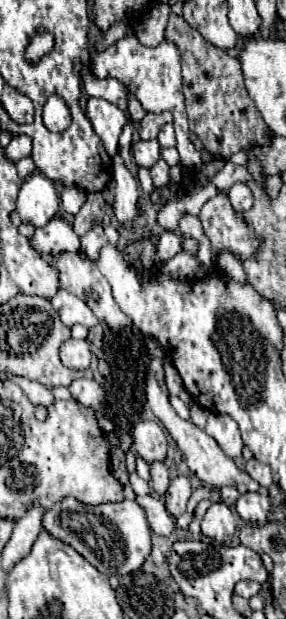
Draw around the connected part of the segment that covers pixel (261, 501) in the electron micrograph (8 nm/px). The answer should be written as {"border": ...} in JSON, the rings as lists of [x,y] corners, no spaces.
{"border":[[[260,491],[260,493],[244,493],[236,501],[236,513],[238,511],[240,511],[240,517],[246,523],[252,523],[252,525],[264,523],[266,515],[270,511],[270,497],[264,491]]]}

